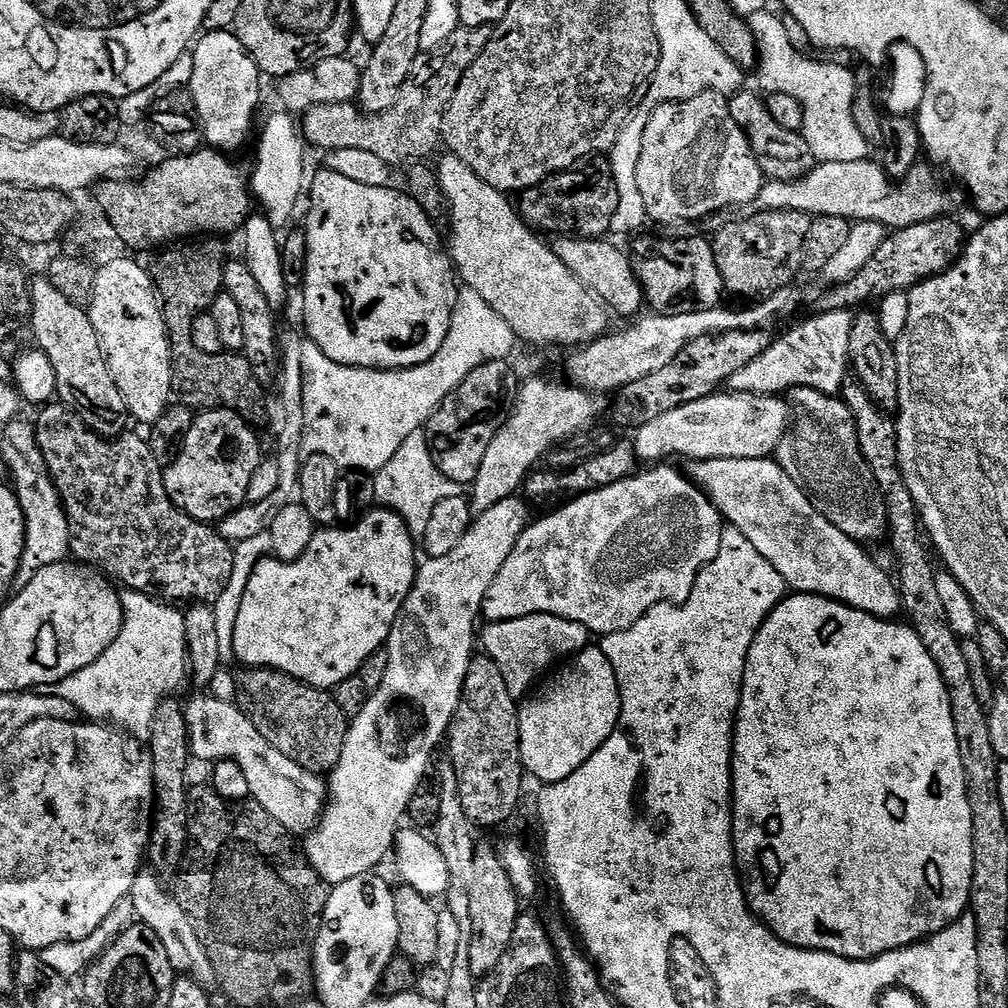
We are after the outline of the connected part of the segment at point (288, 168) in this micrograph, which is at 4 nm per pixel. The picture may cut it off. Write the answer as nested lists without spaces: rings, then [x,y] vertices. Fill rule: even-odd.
[[[280,110],[277,116],[269,118],[260,136],[260,149],[256,152],[256,170],[250,174],[250,187],[262,212],[277,230],[292,220],[296,212],[296,203],[300,200],[300,191],[305,191],[304,148],[306,141],[297,119]]]

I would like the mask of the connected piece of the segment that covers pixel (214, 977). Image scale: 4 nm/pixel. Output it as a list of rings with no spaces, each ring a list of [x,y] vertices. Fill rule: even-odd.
[[[142,870],[136,876],[129,896],[136,917],[139,923],[154,930],[154,934],[157,934],[158,938],[161,939],[162,946],[165,947],[166,954],[169,955],[171,968],[176,971],[177,975],[188,976],[209,990],[215,989],[214,986],[219,985],[219,976],[213,968],[213,963],[210,962],[205,948],[198,940],[189,915],[180,909],[179,899],[166,890],[160,879],[162,878],[152,870],[150,872]]]

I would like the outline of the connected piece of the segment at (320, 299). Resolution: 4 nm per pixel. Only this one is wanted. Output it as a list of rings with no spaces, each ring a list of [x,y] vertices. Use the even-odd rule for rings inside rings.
[[[321,170],[316,177],[311,177],[310,192],[312,201],[308,204],[308,229],[304,236],[308,239],[308,257],[304,260],[304,324],[308,327],[306,336],[313,344],[317,344],[330,358],[339,364],[351,368],[379,368],[381,370],[399,370],[413,368],[438,354],[442,342],[446,342],[446,334],[450,330],[450,322],[454,314],[456,297],[458,295],[458,276],[454,271],[452,257],[440,245],[440,236],[436,233],[437,225],[414,202],[407,191],[395,192],[395,187],[379,188],[378,186],[362,186],[362,182],[353,182],[351,178],[342,178],[342,174],[334,174]]]

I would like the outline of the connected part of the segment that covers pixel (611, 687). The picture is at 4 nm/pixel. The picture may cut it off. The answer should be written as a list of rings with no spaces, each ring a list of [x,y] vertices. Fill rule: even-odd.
[[[589,646],[584,651],[576,653],[563,666],[557,667],[519,705],[519,714],[520,757],[524,763],[525,773],[531,779],[533,776],[534,779],[541,780],[539,783],[544,786],[570,778],[570,774],[582,767],[612,737],[614,730],[620,727],[620,691],[614,666],[610,666],[610,658],[606,658],[599,646]]]

